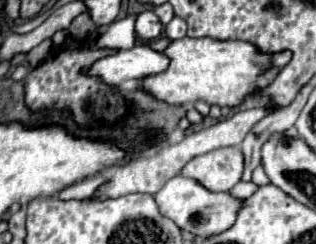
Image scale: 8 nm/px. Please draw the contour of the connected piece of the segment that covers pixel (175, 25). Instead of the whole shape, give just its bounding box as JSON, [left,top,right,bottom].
[164,18,186,40]

